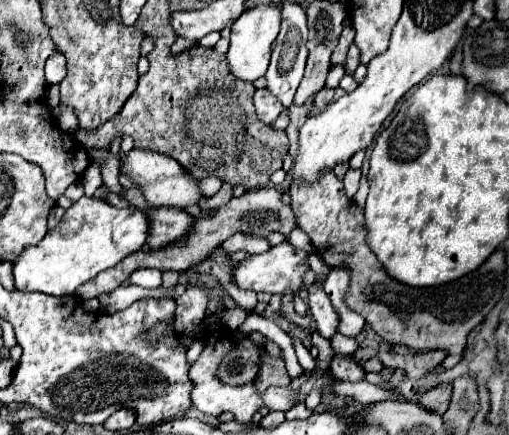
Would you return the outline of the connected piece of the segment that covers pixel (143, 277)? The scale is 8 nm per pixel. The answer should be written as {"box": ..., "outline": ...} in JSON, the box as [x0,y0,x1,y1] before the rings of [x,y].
{"box":[132,269,162,289],"outline":[[[138,269],[138,271],[134,271],[132,273],[132,283],[136,283],[136,285],[140,285],[140,287],[150,287],[150,289],[154,289],[154,287],[160,287],[160,283],[162,283],[162,273],[158,271],[158,269]]]}

